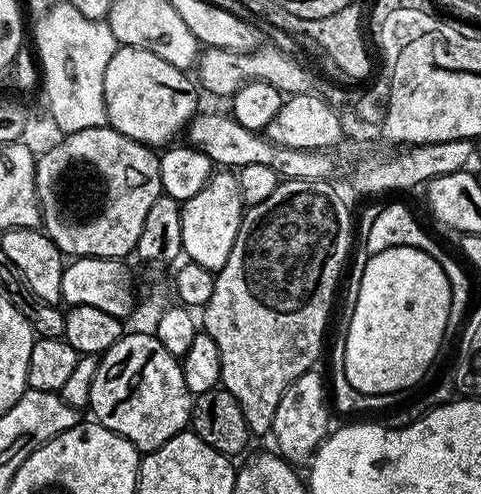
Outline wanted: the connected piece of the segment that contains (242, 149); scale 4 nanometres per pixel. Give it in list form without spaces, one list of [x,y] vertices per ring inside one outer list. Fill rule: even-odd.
[[[197,113],[186,127],[187,145],[200,150],[209,160],[220,168],[241,168],[250,164],[264,164],[273,169],[284,180],[328,180],[336,170],[336,162],[328,152],[314,150],[295,150],[282,144],[274,144],[263,133],[242,128],[231,113]]]

